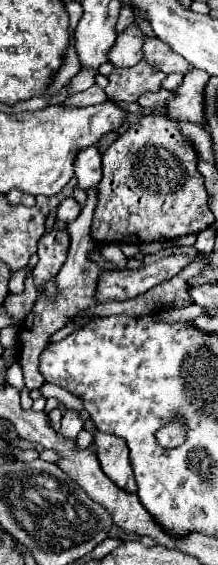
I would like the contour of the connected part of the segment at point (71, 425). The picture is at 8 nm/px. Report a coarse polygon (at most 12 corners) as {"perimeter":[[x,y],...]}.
{"perimeter":[[76,410],[62,412],[62,436],[76,438],[84,426]]}

